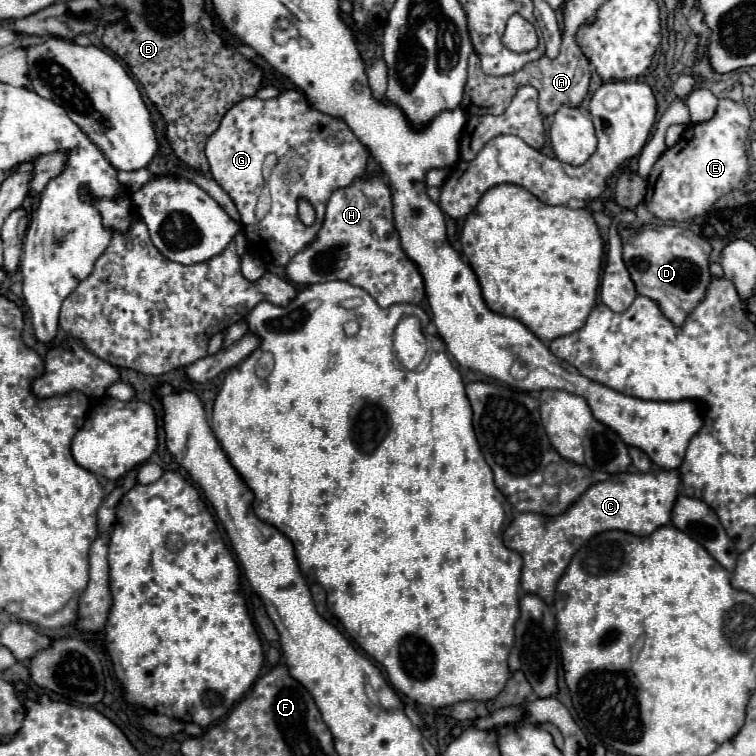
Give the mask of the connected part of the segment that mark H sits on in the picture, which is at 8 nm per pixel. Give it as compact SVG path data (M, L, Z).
M378 173L356 177L348 187L332 193L318 237L290 259L286 275L294 285L344 279L366 289L380 307L390 307L394 303L420 305L426 297L422 275L414 261L406 257L394 227L390 185Z

